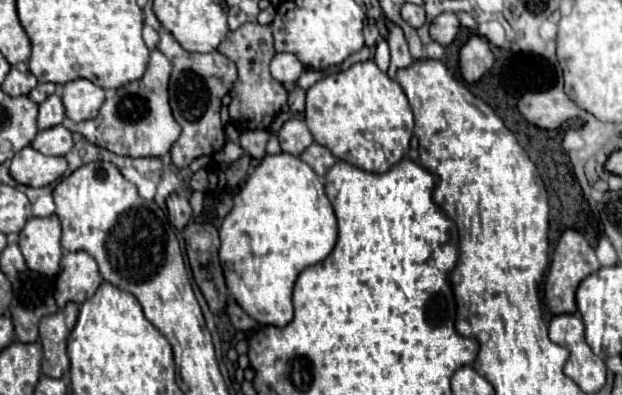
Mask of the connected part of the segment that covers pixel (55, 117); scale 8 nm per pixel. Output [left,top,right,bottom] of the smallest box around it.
[37,95,65,129]

